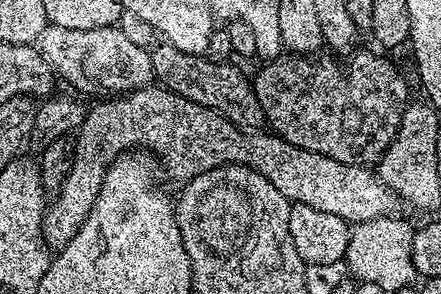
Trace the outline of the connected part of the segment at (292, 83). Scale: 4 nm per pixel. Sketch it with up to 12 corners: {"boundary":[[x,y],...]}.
{"boundary":[[281,55],[251,78],[267,128],[338,163],[375,166],[410,103],[378,62],[372,121],[343,67]]}

